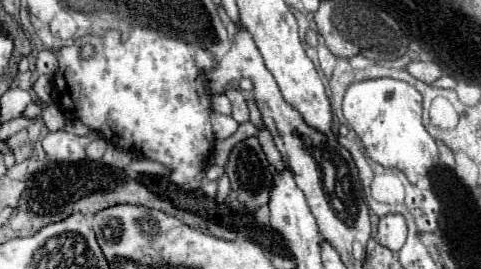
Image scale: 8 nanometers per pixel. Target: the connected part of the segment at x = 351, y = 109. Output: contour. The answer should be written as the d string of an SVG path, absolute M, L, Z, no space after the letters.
M375 78L361 80L347 88L343 96L343 116L365 146L369 158L383 168L401 170L411 182L439 164L439 150L433 136L423 126L423 96L403 80Z

